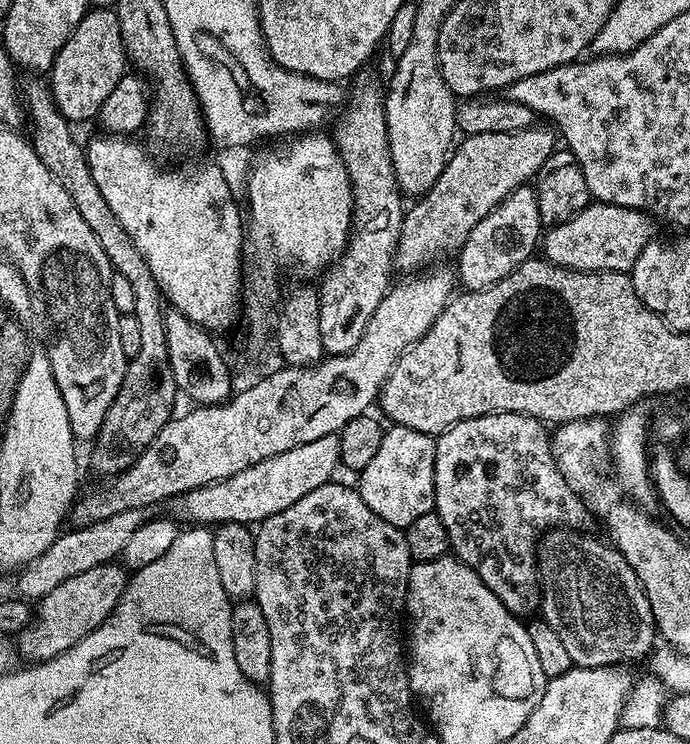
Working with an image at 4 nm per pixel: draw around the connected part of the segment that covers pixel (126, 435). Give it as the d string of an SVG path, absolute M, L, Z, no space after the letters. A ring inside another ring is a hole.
M131 240L127 246L120 246L114 253L104 252L112 263L115 272L130 281L134 290L134 310L132 316L138 318L142 329L142 350L131 357L120 392L114 398L110 410L104 416L100 433L94 437L92 448L92 468L100 478L111 478L124 472L138 457L157 443L162 426L172 419L172 396L168 392L152 392L152 383L162 374L168 372L168 347L164 329L165 301L160 295L158 282L146 266L146 258L138 254L138 246ZM96 444L96 445L95 445Z

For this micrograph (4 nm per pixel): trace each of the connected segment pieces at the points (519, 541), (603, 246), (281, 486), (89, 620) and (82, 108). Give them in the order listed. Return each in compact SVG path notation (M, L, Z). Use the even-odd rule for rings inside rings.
M486 414L450 426L435 442L434 510L450 534L451 555L474 570L513 616L531 617L542 599L538 545L544 533L554 528L588 530L594 521L592 509L558 470L549 429L526 414Z
M590 202L565 224L553 224L543 233L543 259L572 272L631 273L643 248L654 239L653 217L633 208Z
M324 435L292 450L283 451L282 454L263 459L262 462L231 475L229 479L169 497L164 504L167 510L165 513L178 522L200 526L221 523L258 524L267 517L286 510L287 506L292 506L311 490L329 483L339 466L339 435Z
M119 563L99 564L90 570L82 570L66 582L38 600L34 615L24 629L18 633L18 652L28 662L43 662L70 650L90 630L102 626L108 615L118 606L130 579L129 573Z
M93 7L82 18L82 22L78 22L62 50L58 50L47 77L58 110L70 122L88 120L91 116L92 119L99 117L102 102L110 98L114 86L118 86L118 82L126 74L128 63L115 11L111 7Z

